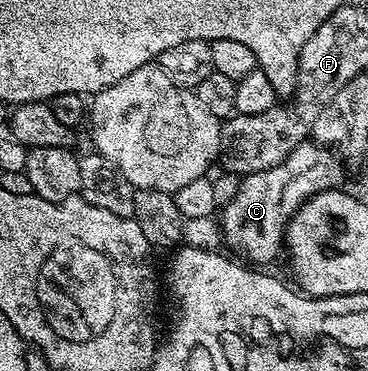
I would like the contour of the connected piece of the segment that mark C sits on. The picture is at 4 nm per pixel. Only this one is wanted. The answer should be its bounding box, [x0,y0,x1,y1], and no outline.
[217,139,345,267]

